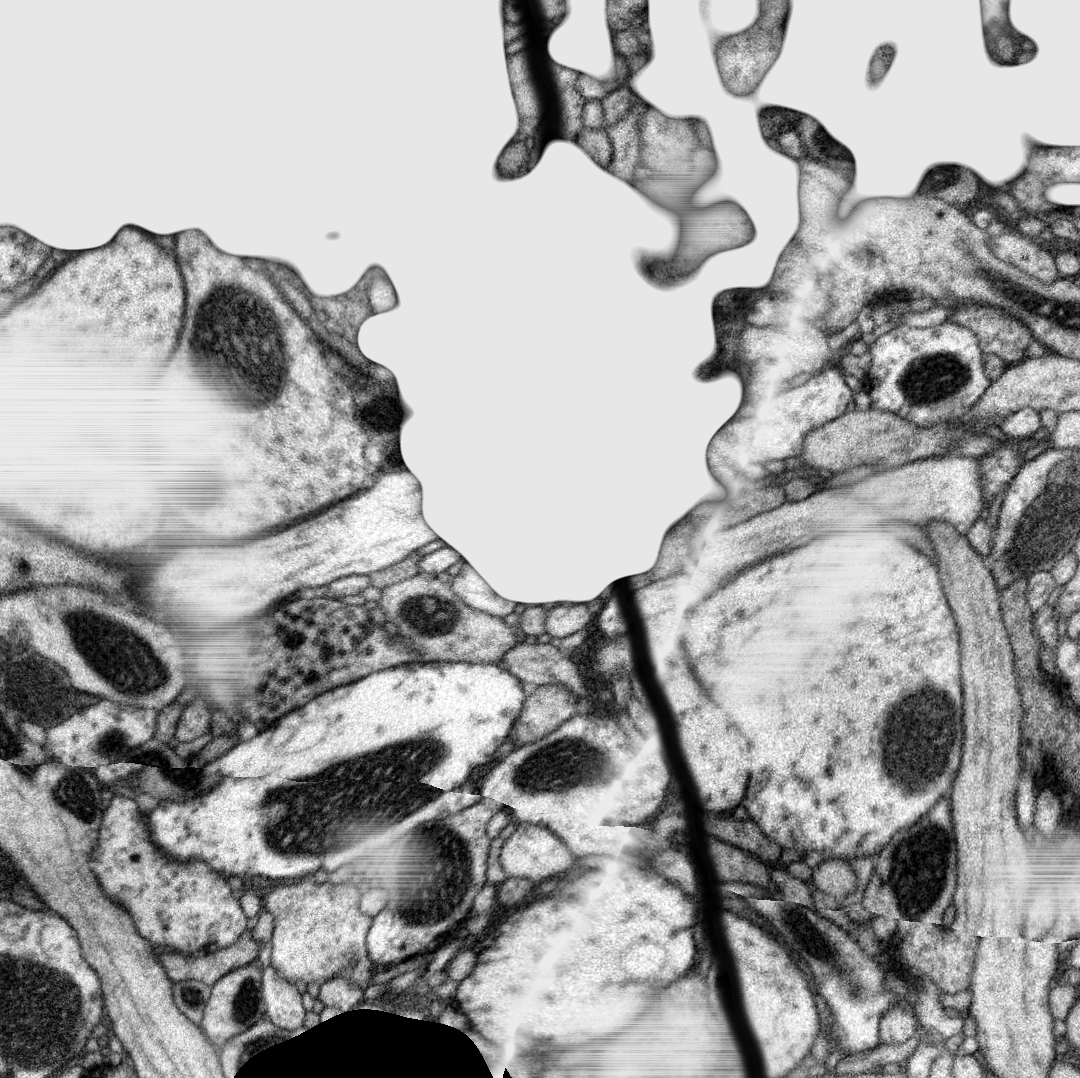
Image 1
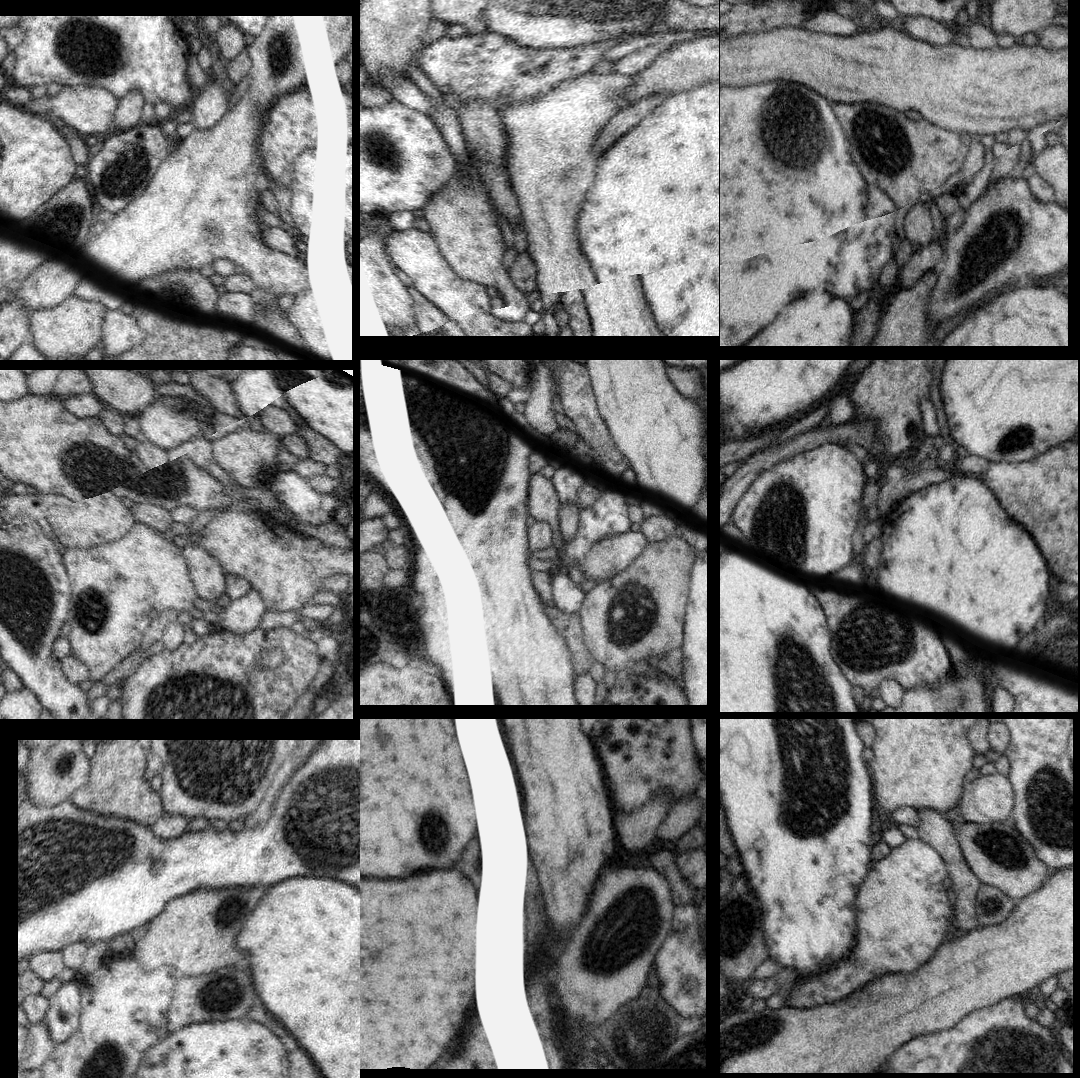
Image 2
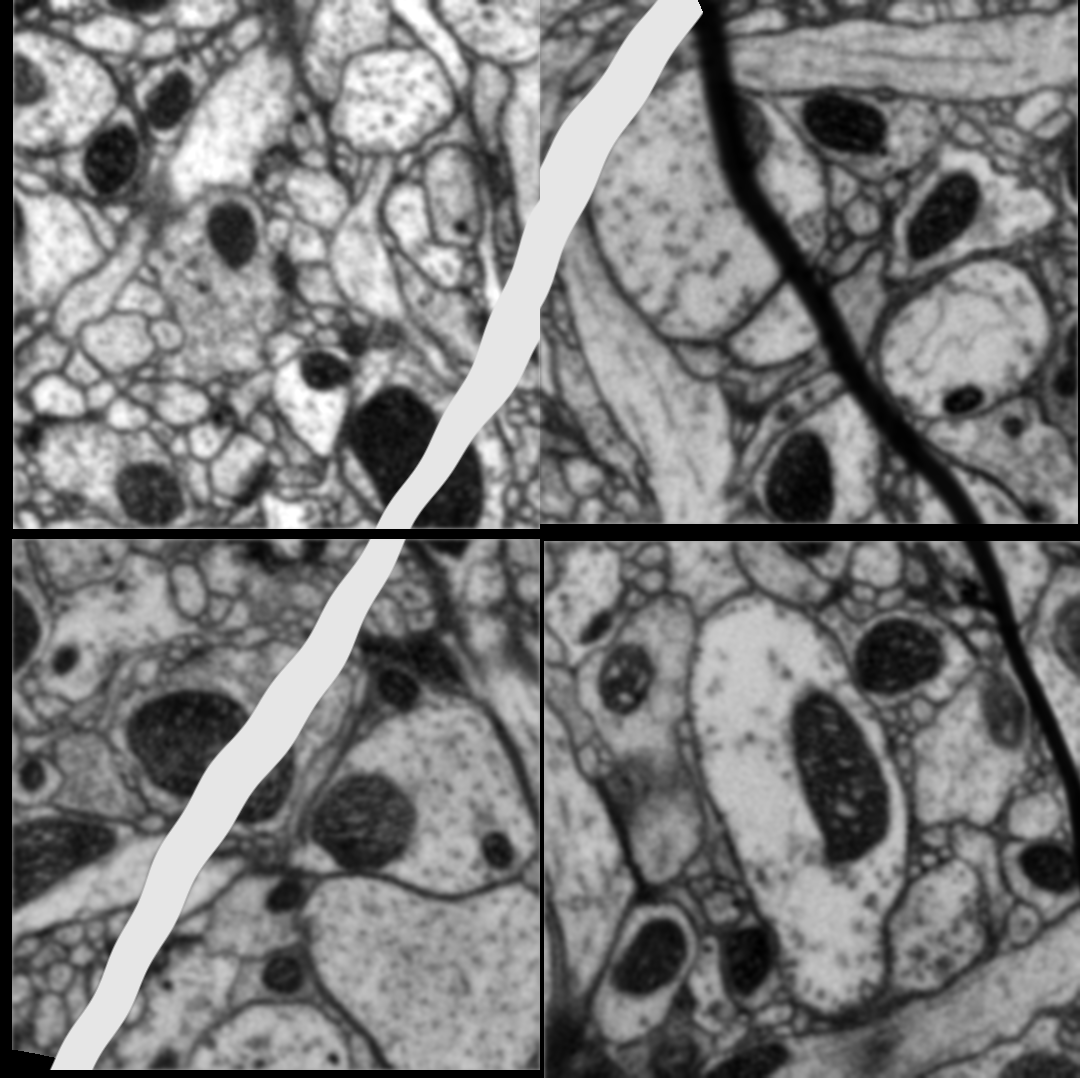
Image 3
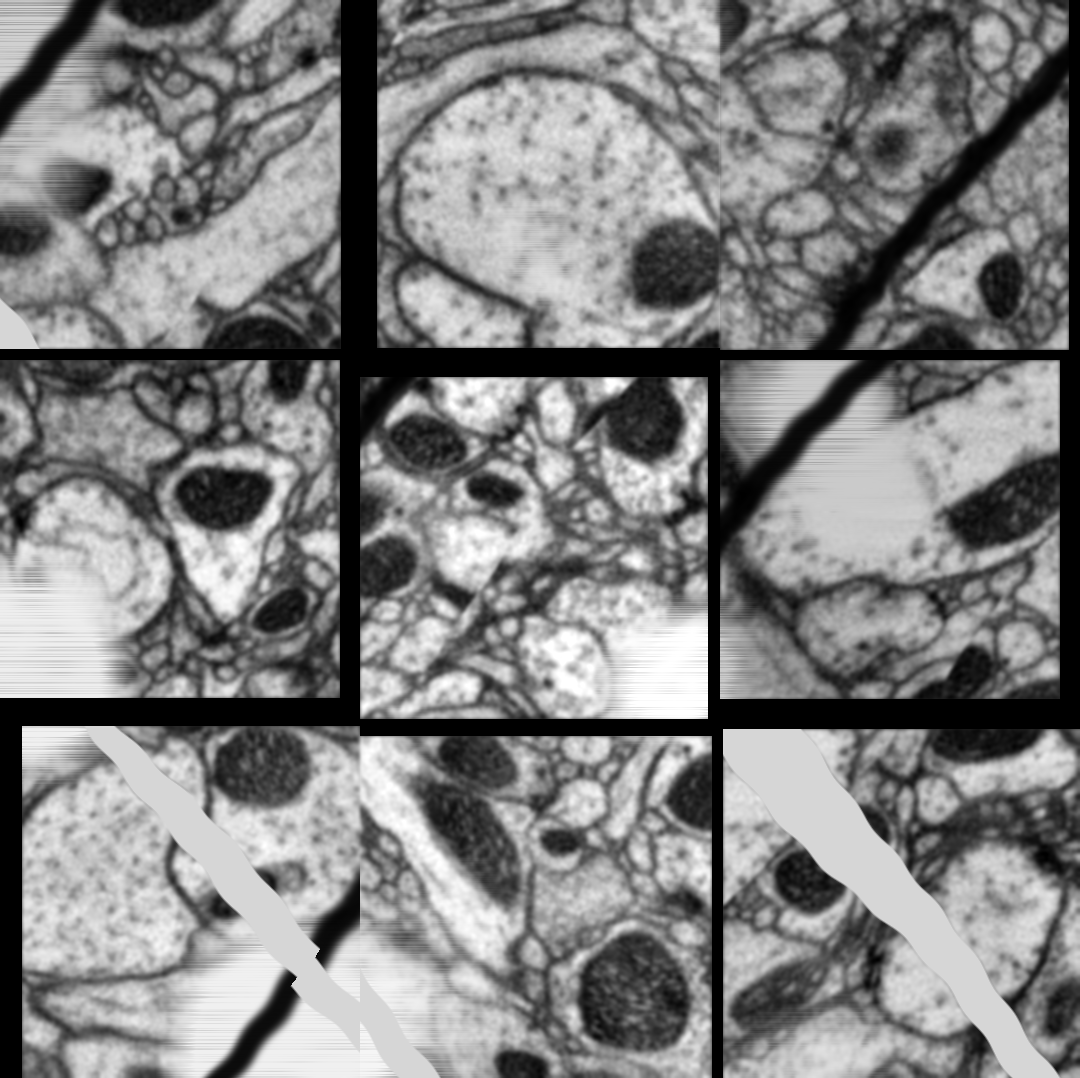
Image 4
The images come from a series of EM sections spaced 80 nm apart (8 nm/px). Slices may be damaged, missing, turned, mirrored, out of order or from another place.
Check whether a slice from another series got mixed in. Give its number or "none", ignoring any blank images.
none

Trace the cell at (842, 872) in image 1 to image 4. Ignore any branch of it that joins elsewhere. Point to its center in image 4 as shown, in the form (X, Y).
(195, 414)

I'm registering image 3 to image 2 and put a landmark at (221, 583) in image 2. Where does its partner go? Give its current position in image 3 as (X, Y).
(204, 605)

